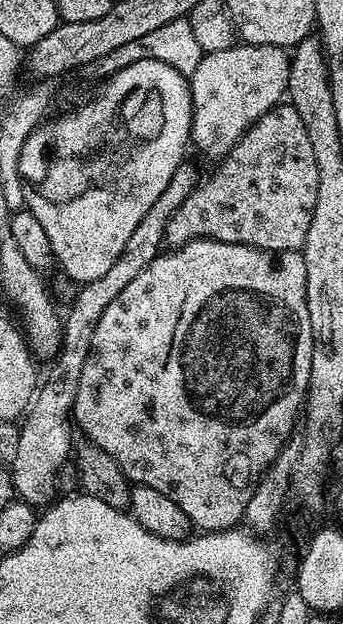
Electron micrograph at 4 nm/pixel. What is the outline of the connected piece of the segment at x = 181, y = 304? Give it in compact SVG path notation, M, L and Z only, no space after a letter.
M195 238L167 252L161 252L154 262L127 288L108 304L95 327L89 354L79 376L79 392L75 392L73 420L78 431L93 442L129 477L130 483L155 488L167 500L175 500L201 532L234 529L244 519L257 481L295 433L299 415L306 404L311 376L311 312L307 312L307 264L301 250L257 250L234 242L216 242L213 238Z

